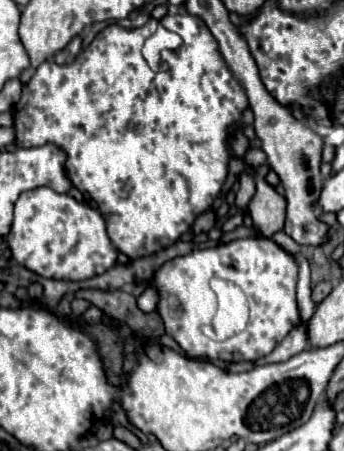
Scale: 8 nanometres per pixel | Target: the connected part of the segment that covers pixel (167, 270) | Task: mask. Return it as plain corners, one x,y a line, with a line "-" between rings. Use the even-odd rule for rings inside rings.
239,238
229,244
193,250
185,256
177,256
167,260
153,276
153,288
159,294
157,312
163,318
165,332
175,338
175,342
191,356
191,358
209,358
209,360
225,360
225,362
245,362
259,360
267,356
287,334
291,328
299,326
301,316
295,300
297,286
297,260
277,246
271,238
-
211,278
223,278
237,284
249,302
251,316
247,330
223,340
215,342
203,336
203,322
213,318
213,290
209,288

